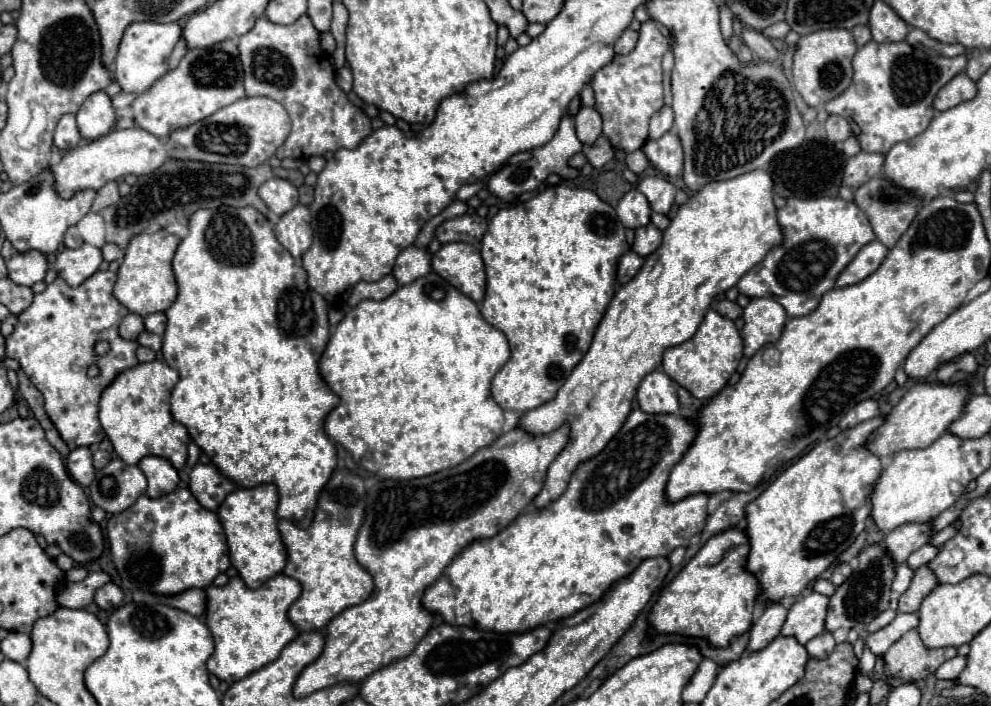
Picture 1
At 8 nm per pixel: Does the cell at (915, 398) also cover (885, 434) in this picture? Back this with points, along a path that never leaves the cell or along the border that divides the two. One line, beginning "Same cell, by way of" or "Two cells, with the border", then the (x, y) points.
Same cell, by way of (909, 401)

